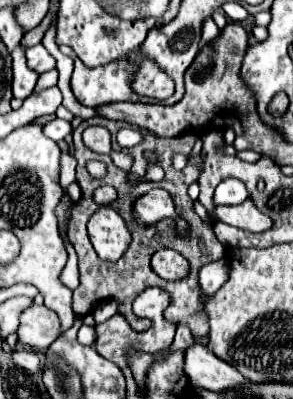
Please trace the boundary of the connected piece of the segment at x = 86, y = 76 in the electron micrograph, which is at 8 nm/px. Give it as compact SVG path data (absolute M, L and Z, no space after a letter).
M61 45L59 49L74 59L74 73L70 79L70 87L82 105L98 107L104 103L118 103L118 101L150 103L148 99L138 97L130 89L132 65L126 59L90 69L84 63L80 63L80 59L74 55L70 47Z

